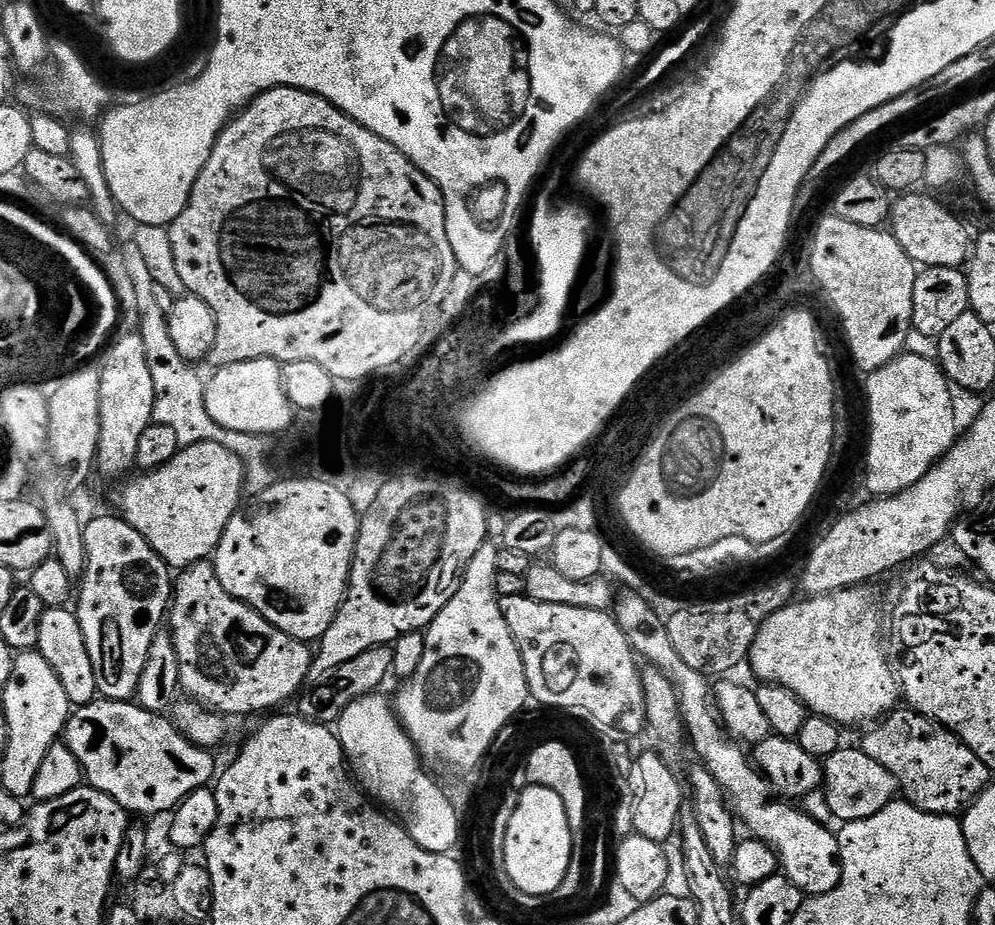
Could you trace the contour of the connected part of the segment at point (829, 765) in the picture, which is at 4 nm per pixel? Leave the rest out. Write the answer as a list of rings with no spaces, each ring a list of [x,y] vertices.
[[[842,746],[834,754],[830,754],[823,761],[824,783],[822,789],[826,800],[829,802],[830,810],[837,821],[847,822],[850,820],[861,820],[878,814],[898,796],[898,785],[896,779],[882,766],[882,762],[874,762],[859,747],[848,748]]]

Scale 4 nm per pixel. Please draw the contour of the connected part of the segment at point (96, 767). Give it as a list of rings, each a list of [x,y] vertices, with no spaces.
[[[96,698],[90,704],[77,707],[68,718],[66,743],[70,751],[78,758],[80,769],[84,771],[84,780],[99,792],[104,792],[110,798],[114,798],[114,802],[118,802],[123,806],[124,811],[129,814],[135,814],[135,812],[137,812],[140,816],[156,816],[159,812],[165,812],[165,814],[171,813],[191,792],[198,790],[199,788],[209,787],[218,776],[216,760],[212,757],[213,753],[209,751],[209,749],[200,748],[193,740],[187,740],[184,733],[176,727],[175,723],[173,723],[167,715],[159,712],[147,712],[145,708],[140,707],[139,703],[129,702],[127,700],[106,700],[103,698]]]

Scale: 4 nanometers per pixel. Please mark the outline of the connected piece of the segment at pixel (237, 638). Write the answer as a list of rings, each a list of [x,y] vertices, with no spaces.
[[[208,560],[191,564],[175,577],[170,624],[171,620],[170,635],[176,641],[181,689],[225,717],[248,716],[251,712],[267,713],[279,709],[276,707],[292,695],[295,697],[305,687],[304,679],[309,679],[313,658],[309,645],[303,640],[287,636],[262,618],[262,614],[258,614],[247,602],[231,596],[222,582],[218,582],[215,563]]]

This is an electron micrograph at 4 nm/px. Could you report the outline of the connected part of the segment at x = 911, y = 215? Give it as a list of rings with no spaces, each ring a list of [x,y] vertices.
[[[904,194],[890,208],[890,231],[913,264],[924,268],[960,268],[970,256],[968,228],[932,196]]]

